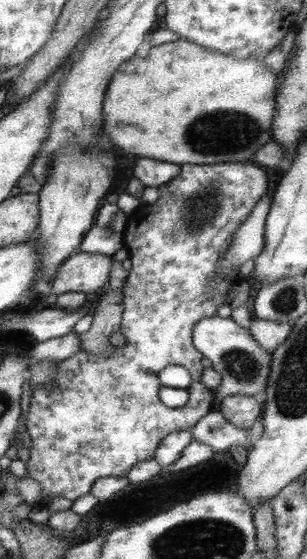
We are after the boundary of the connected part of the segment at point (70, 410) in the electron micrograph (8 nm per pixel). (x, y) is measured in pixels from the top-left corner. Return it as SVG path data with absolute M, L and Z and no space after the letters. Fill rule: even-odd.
M234 162L208 166L184 164L179 166L179 173L174 178L155 187L158 191L157 200L150 205L141 202L134 212L126 215L125 224L123 225L123 246L127 249L129 253L128 258L131 262L125 288L123 289L123 307L119 326L119 332L126 338L126 344L124 347L115 347L115 350L113 350L109 356L96 356L95 354L83 351L73 354L70 358L57 363L55 374L53 374L53 378L51 378L47 384L38 386L31 392L29 411L25 419L25 431L26 434L28 434L28 438L32 441L32 445L29 449L30 459L26 465L26 471L28 471L28 478L36 480L42 490L42 492L40 492L41 498L36 503L36 506L44 506L44 508L47 508L47 505L50 504L53 497L64 498L74 502L76 498L83 497L84 494L90 493L92 484L99 478L107 476L126 477L132 466L139 462L152 459L160 441L162 441L164 437L167 437L173 430L191 429L206 413L210 413L212 394L210 394L210 389L203 385L202 377L200 376L200 374L203 374L202 364L200 364L200 358L202 358L202 356L198 354L198 350L195 349L191 342L191 334L195 322L202 320L204 316L213 317L219 306L225 303L230 286L241 280L237 277L238 270L232 270L231 282L223 282L224 277L218 277L217 272L219 260L223 257L223 254L227 252L227 246L231 244L235 230L250 216L251 210L254 209L255 202L258 201L260 197L264 196L264 192L268 190L268 182L266 182L264 170L256 168L256 165L253 163L242 164ZM170 364L183 366L191 376L190 384L188 388L186 388L188 399L183 406L177 408L166 407L158 399L158 388L161 386L158 380L158 373L165 366Z

